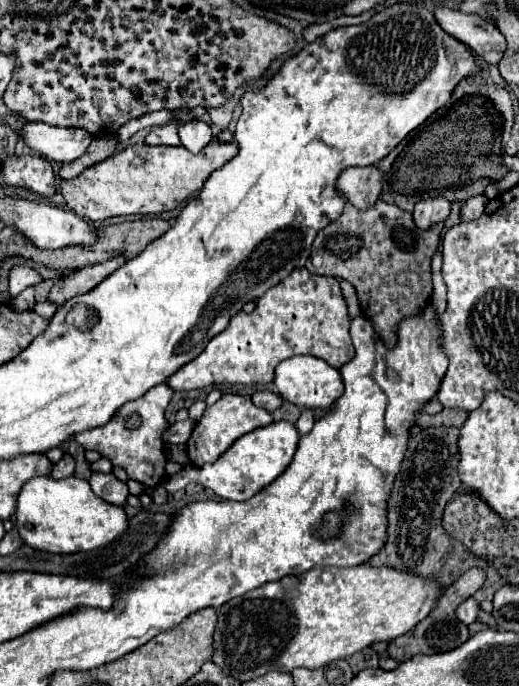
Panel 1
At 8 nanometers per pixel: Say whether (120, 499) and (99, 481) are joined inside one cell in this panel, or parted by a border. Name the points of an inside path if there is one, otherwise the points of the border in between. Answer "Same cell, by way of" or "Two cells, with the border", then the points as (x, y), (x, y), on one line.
Same cell, by way of (113, 481)

